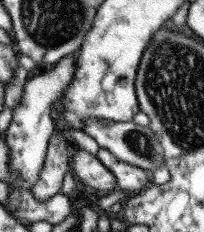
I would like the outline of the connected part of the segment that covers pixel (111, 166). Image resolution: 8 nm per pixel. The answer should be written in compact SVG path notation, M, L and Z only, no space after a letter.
M99 148L96 158L111 172L115 179L115 190L143 191L150 186L147 181L147 172L141 168L119 161L110 151Z

